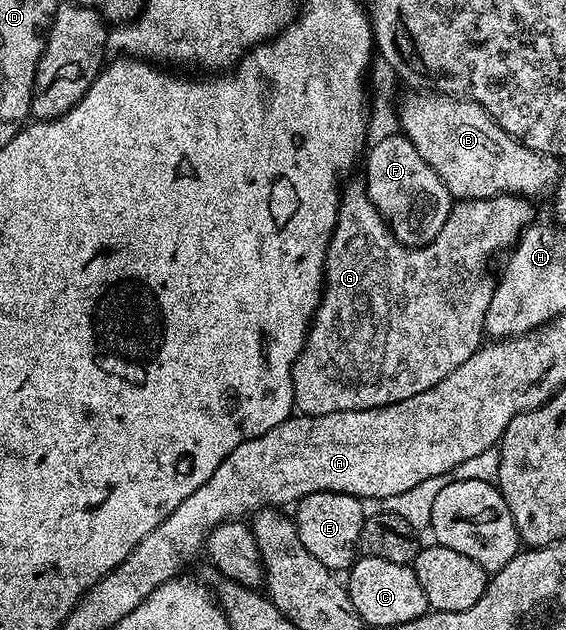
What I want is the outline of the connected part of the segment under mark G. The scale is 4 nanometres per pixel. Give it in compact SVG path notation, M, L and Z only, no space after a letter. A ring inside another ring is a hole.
M363 183L352 184L343 189L340 197L340 209L336 219L336 229L328 243L328 257L324 263L324 294L320 298L320 305L316 307L316 314L308 330L308 341L304 343L304 350L296 359L296 365L292 371L294 382L295 407L305 416L321 416L322 414L334 414L346 410L366 410L367 408L385 408L387 404L397 404L406 398L414 398L414 394L422 394L430 390L446 374L458 370L466 358L470 358L486 340L484 323L488 318L492 294L494 291L494 276L488 273L488 263L492 256L507 253L515 245L516 241L524 235L524 229L533 223L536 212L532 209L533 201L519 194L505 194L486 198L485 200L461 200L453 203L452 213L446 226L438 234L436 240L425 244L423 248L407 248L396 239L392 229L384 215L372 205L372 199L368 196L367 187Z

